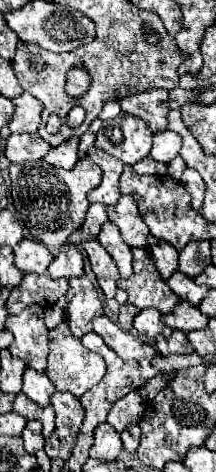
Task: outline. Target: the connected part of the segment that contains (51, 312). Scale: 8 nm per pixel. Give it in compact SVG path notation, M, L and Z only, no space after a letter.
M51 306L44 310L44 320L46 328L54 328L64 320L64 310L60 306Z

